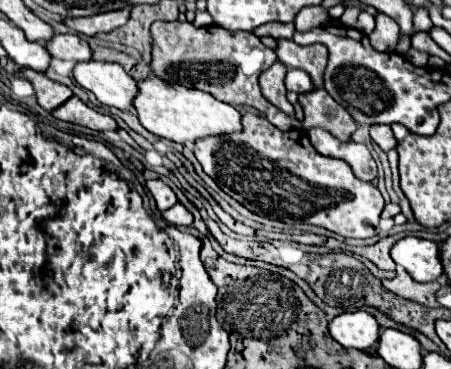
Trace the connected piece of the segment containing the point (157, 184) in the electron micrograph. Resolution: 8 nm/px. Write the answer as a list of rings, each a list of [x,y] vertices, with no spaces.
[[[158,179],[158,181],[146,181],[146,187],[148,187],[150,193],[154,195],[156,205],[158,205],[160,211],[166,211],[168,207],[172,207],[172,205],[178,203],[176,193],[174,193],[166,183],[162,183],[160,179]]]

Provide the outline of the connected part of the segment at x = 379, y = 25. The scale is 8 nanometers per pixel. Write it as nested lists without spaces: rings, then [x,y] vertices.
[[[377,12],[375,21],[374,31],[368,35],[372,47],[378,49],[378,51],[394,51],[398,35],[400,35],[398,23],[381,12]]]

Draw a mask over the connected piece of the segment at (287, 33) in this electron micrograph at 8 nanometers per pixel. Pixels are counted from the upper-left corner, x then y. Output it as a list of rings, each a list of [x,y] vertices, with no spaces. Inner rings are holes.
[[[264,23],[264,27],[258,27],[254,29],[254,33],[258,37],[262,35],[270,35],[274,39],[292,39],[294,35],[294,23]]]

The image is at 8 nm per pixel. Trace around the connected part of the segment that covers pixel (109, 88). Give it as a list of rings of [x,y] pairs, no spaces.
[[[106,61],[76,63],[74,79],[80,87],[92,91],[102,105],[116,107],[120,111],[132,111],[132,99],[138,91],[138,81],[130,77],[122,65]]]

